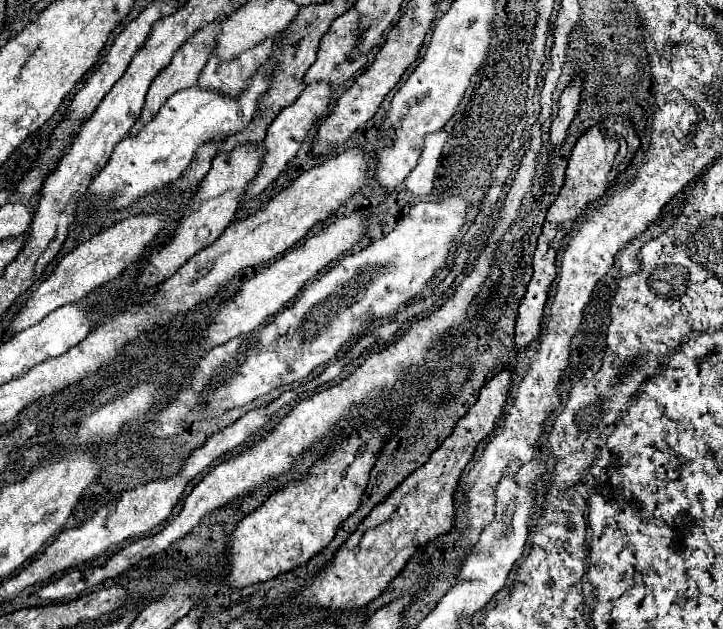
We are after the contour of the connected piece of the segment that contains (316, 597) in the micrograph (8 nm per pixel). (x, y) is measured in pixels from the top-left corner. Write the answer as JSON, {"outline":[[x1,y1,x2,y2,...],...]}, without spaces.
{"outline":[[505,370,493,380,489,380,477,398,477,404,457,422,453,434,431,454,431,458,417,468,399,488,395,488,385,502,373,508,373,512,359,524,357,532,337,550,333,562,317,574,309,586,293,600,295,604,323,606,351,610,369,604,377,598,387,584,399,574,407,564,417,546,435,540,437,536,449,532,453,524,453,492,457,488,461,470,471,460,477,444,493,432,503,406,507,402,511,386,511,372]]}

